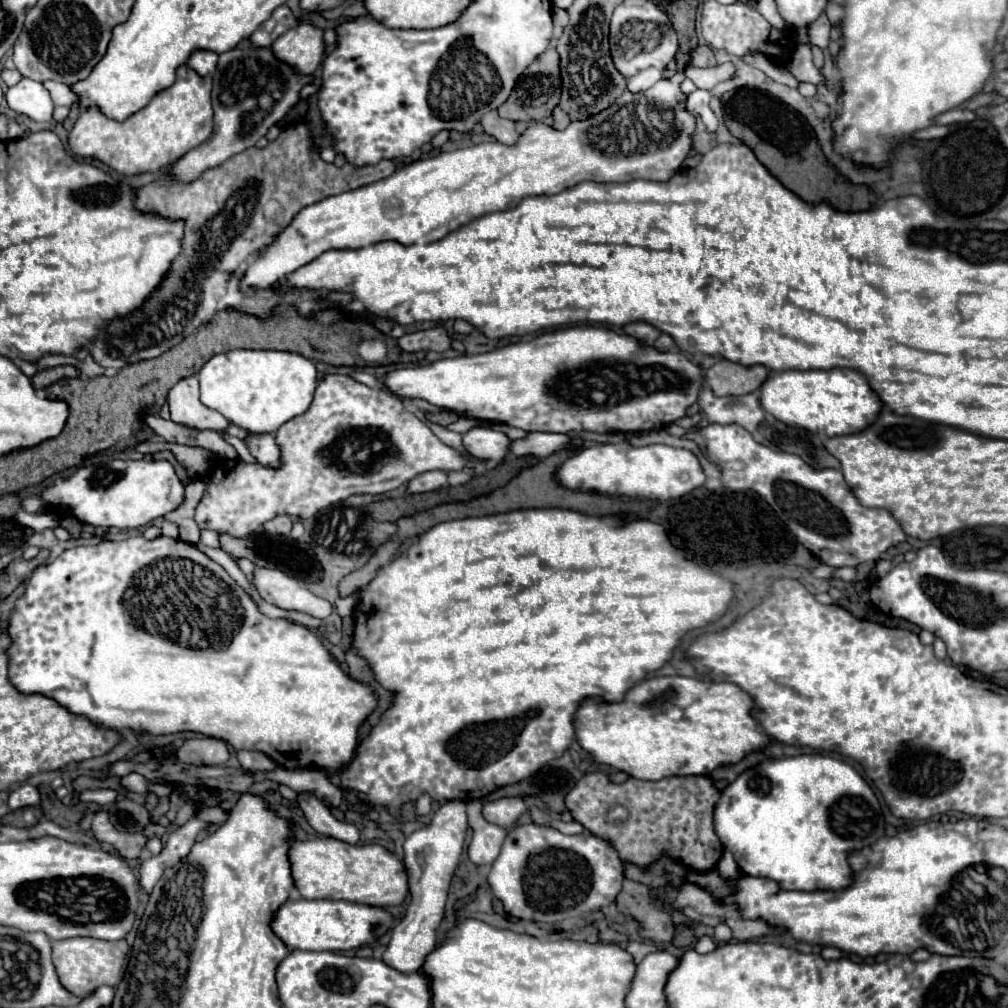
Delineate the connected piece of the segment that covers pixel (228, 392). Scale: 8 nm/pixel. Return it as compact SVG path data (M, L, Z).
M236 349L214 355L198 373L200 401L250 433L276 433L280 425L302 415L312 403L316 367L310 359L288 351Z

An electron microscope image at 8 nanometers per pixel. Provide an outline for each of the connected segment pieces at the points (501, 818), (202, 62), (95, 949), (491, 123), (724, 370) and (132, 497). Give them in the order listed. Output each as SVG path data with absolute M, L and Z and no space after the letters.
M502 797L496 801L488 801L482 807L484 819L500 827L510 827L512 823L516 823L524 811L526 811L526 805L520 797Z
M200 51L200 53L192 53L192 57L188 61L188 67L194 69L200 77L206 77L206 75L210 75L216 69L216 61L218 61L216 53Z
M76 937L52 943L52 961L56 965L60 983L80 999L88 997L100 985L116 987L124 975L126 953L128 953L126 941L100 941L100 939Z
M486 113L480 123L482 123L484 131L488 135L492 135L494 139L498 139L500 143L504 143L504 145L516 145L518 143L520 133L516 131L514 121L502 119L502 117L498 117L498 113Z
M718 359L710 369L706 369L706 379L710 381L716 395L746 395L762 387L770 377L770 371L762 365L744 367L740 363Z
M120 461L76 469L68 479L58 479L42 491L48 503L62 503L84 523L94 527L134 529L150 525L154 519L178 509L184 503L184 485L170 461Z

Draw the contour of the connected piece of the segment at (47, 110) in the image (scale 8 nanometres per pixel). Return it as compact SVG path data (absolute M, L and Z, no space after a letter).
M24 77L14 87L8 87L6 103L14 113L26 115L34 121L50 121L52 119L54 103L50 99L50 93L38 81Z

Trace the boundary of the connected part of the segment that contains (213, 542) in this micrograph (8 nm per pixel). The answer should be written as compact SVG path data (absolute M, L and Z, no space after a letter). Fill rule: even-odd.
M204 529L200 535L200 541L208 547L218 547L220 545L220 531L212 531L212 529Z

